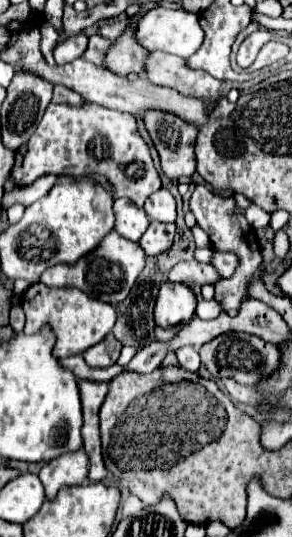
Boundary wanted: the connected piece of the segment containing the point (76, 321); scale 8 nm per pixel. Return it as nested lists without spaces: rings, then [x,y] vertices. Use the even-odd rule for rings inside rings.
[[[33,283],[23,295],[21,305],[25,311],[25,335],[39,333],[43,325],[49,325],[55,335],[53,355],[57,359],[65,359],[77,353],[83,353],[91,345],[99,343],[107,333],[111,333],[115,325],[115,309],[111,303],[91,299],[81,289],[47,289],[43,283]]]

